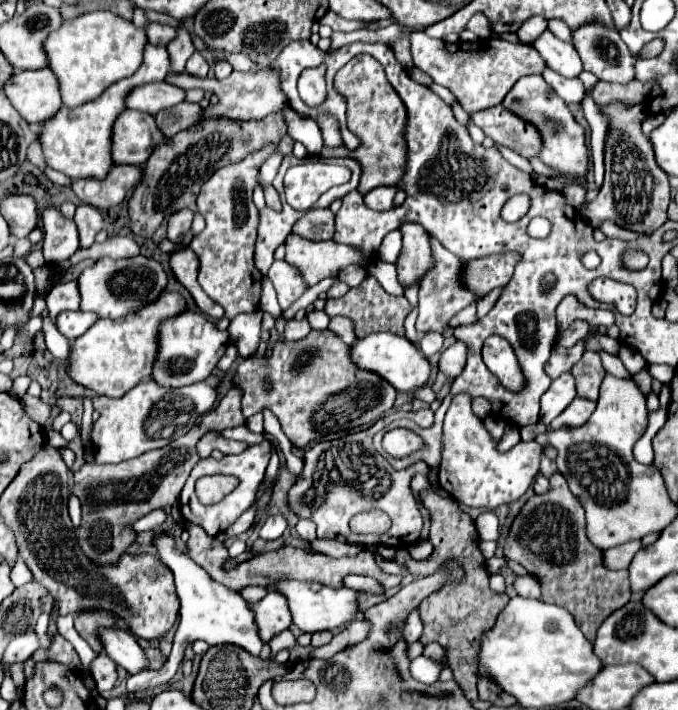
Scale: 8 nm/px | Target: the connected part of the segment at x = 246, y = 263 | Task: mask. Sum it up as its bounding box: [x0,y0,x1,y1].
[191,136,293,318]

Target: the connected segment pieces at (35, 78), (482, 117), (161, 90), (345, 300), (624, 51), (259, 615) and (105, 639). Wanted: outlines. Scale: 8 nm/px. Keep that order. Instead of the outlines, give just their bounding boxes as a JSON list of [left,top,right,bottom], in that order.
[[3,68,63,124],[471,104,543,160],[125,82,185,116],[325,276,411,338],[573,22,633,84],[249,592,291,644],[97,628,147,674]]

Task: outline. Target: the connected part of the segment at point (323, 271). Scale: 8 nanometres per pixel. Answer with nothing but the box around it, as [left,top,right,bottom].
[285,234,371,287]

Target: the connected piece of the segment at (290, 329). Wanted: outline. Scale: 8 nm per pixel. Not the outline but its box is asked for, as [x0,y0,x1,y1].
[283,320,311,342]

